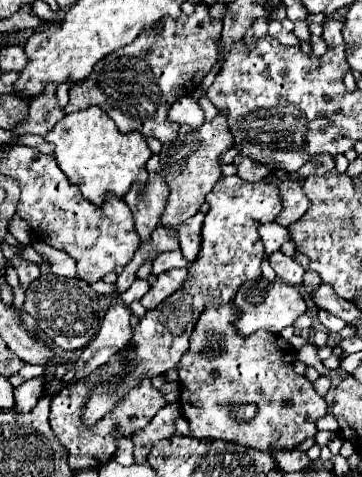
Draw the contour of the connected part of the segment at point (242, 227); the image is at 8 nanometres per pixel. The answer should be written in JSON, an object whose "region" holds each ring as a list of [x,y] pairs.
{"region":[[[237,175],[221,177],[213,185],[213,189],[207,193],[207,203],[211,209],[203,221],[201,249],[193,265],[187,267],[189,275],[183,287],[169,295],[161,307],[147,311],[133,329],[131,343],[125,347],[125,351],[113,355],[101,369],[95,371],[93,387],[89,389],[89,399],[81,415],[81,421],[87,427],[101,421],[115,407],[115,403],[125,399],[131,387],[137,387],[145,377],[153,379],[179,363],[183,353],[189,349],[189,335],[207,303],[229,303],[245,281],[261,277],[261,259],[265,249],[257,227],[275,221],[281,211],[277,185],[279,181],[267,183],[265,179],[259,183],[249,183]]]}

